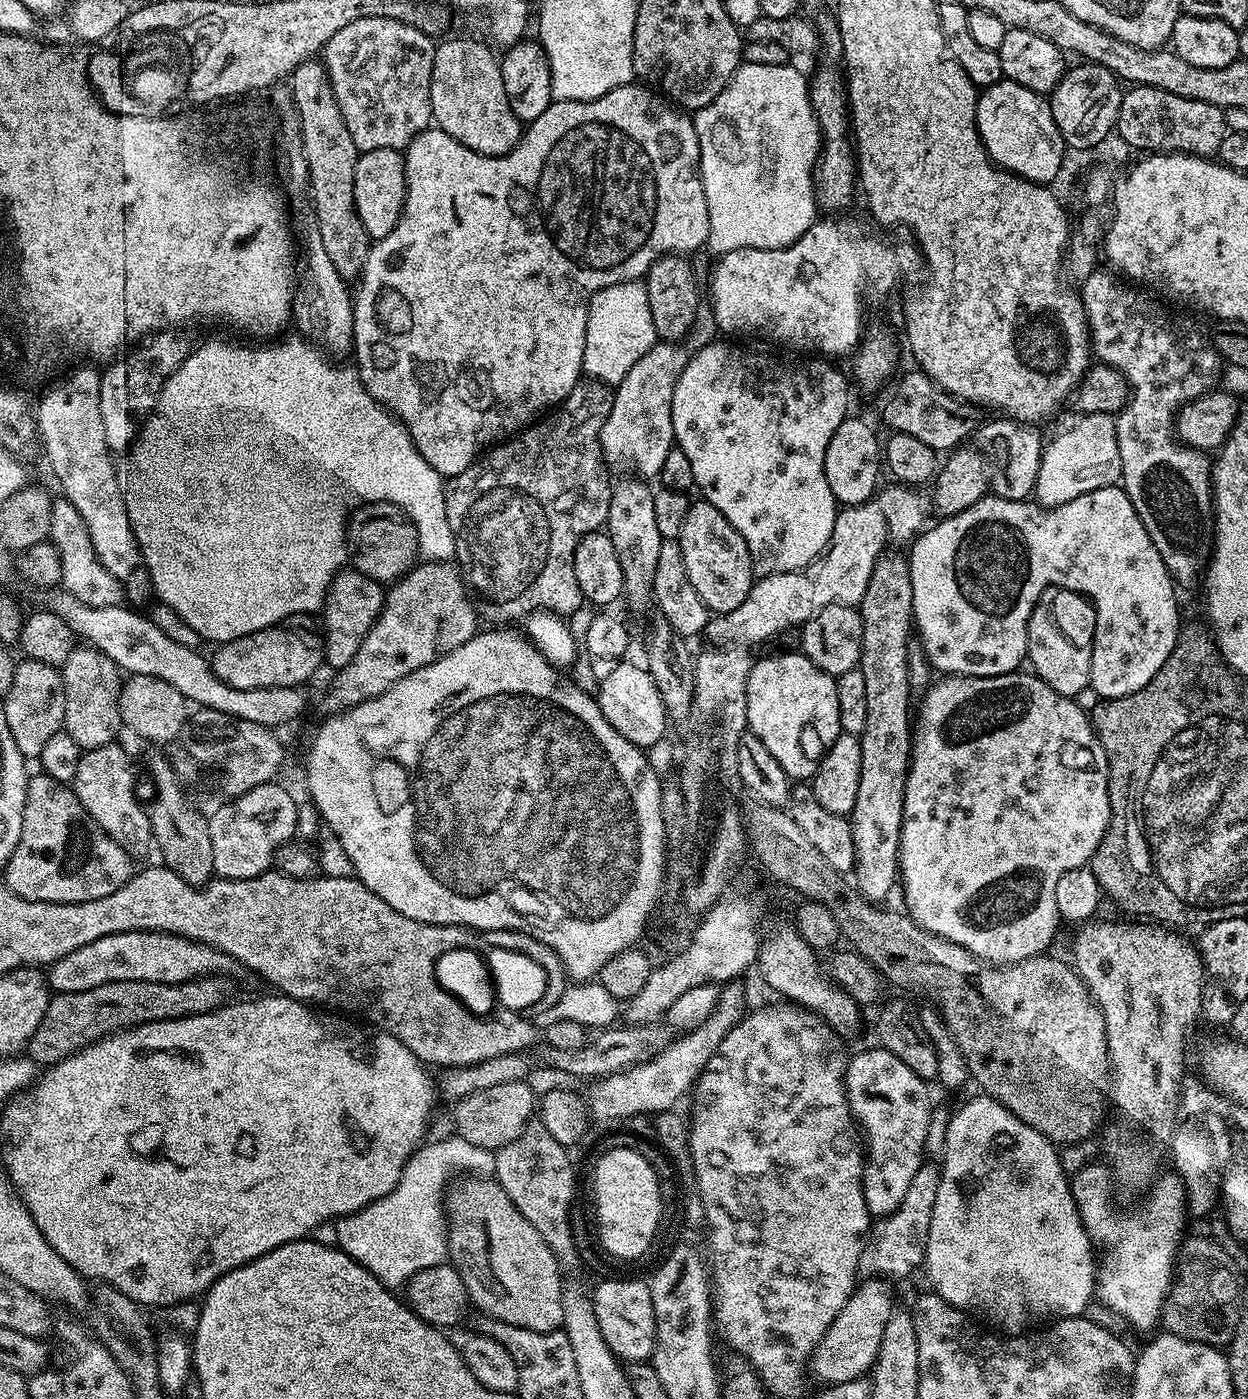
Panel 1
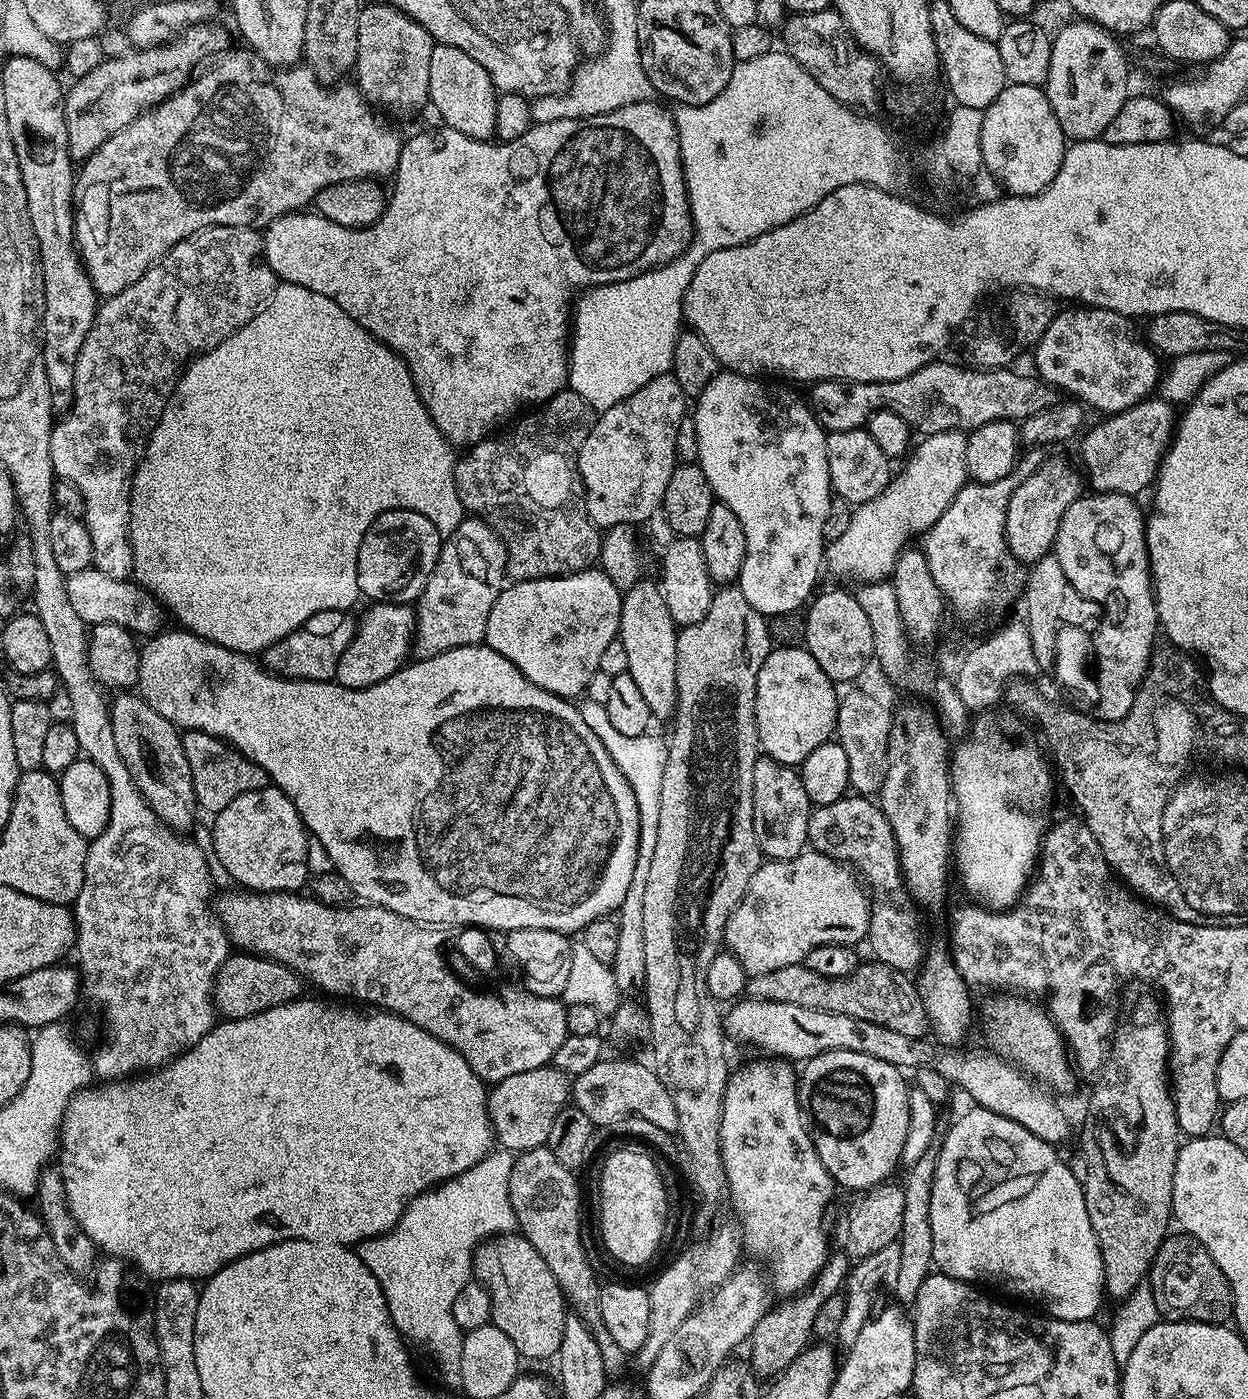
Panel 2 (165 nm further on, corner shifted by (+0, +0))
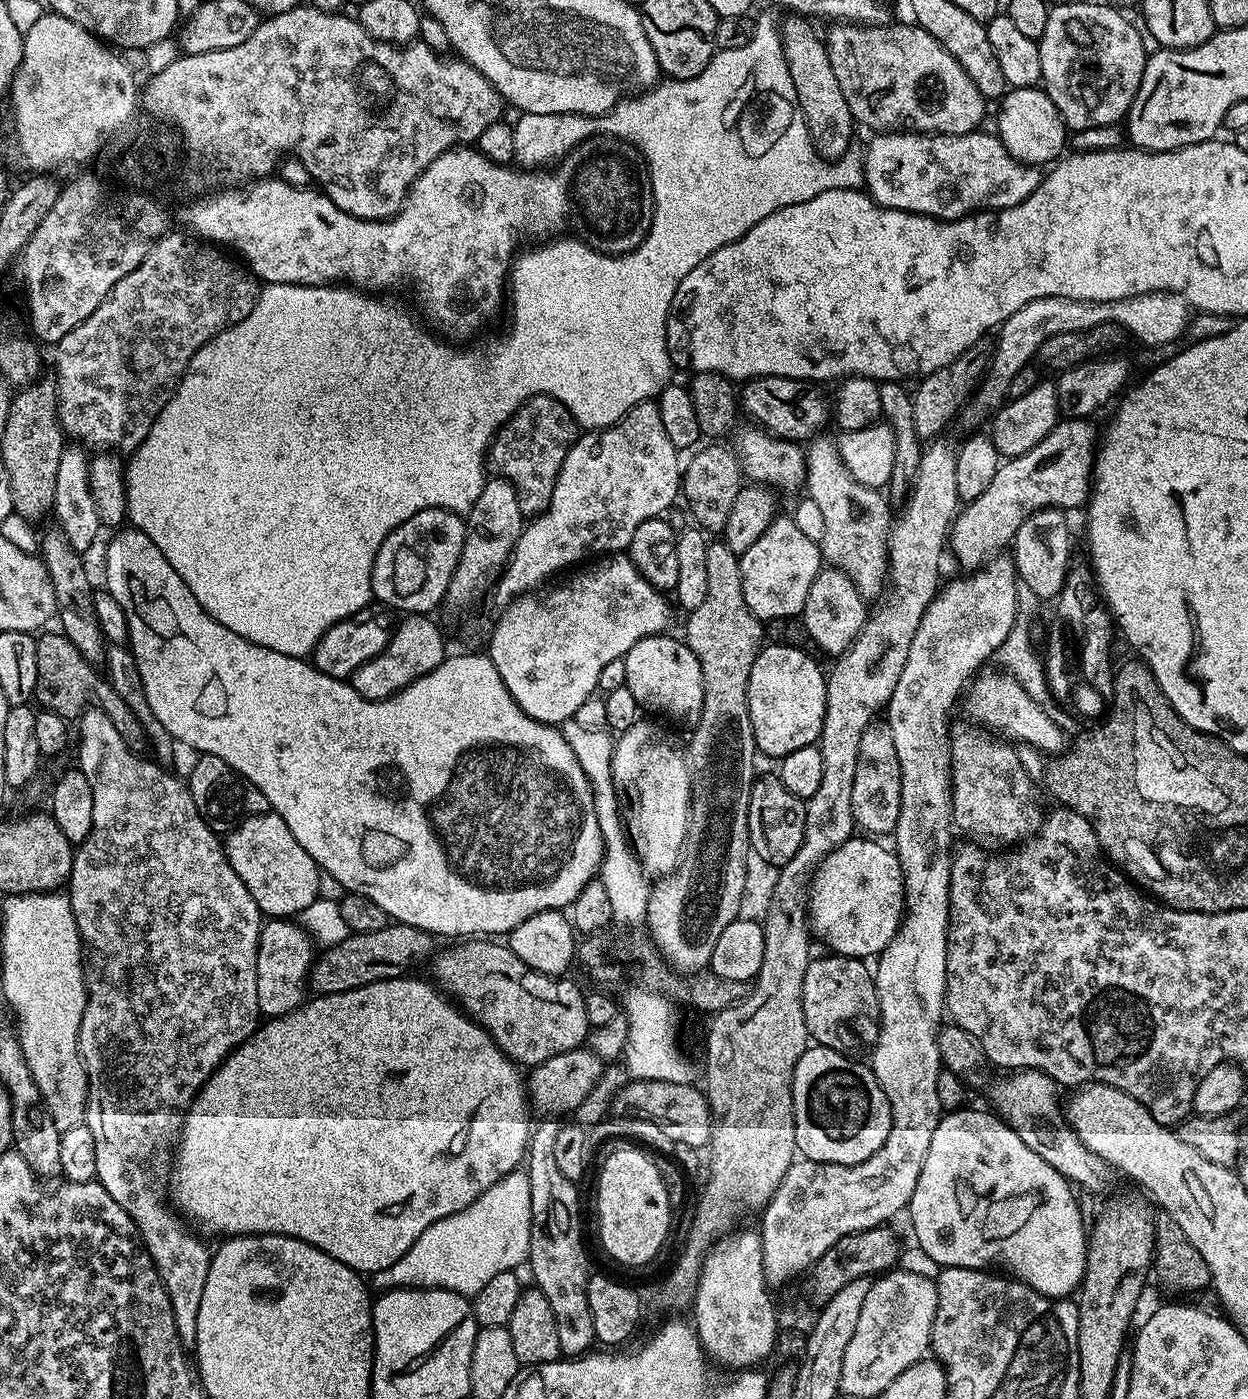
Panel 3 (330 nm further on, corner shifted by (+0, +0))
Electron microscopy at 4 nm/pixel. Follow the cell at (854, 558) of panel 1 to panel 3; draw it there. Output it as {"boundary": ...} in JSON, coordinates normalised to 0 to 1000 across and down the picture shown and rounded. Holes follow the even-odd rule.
{"boundary":[[[919,209],[909,213],[889,216],[870,216],[844,212],[822,216],[822,219],[809,224],[809,227],[806,227],[800,235],[801,241],[798,243],[798,252],[794,252],[793,262],[774,292],[776,300],[779,303],[785,303],[789,299],[789,302],[808,286],[809,272],[828,259],[830,251],[842,239],[855,237],[870,237],[891,231],[895,232],[905,241],[907,239],[909,242],[914,243],[917,249],[922,250],[933,246],[942,247],[942,242],[953,237],[954,228],[955,222],[946,212],[940,209]]]}

